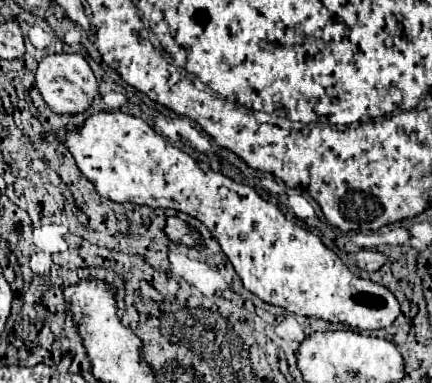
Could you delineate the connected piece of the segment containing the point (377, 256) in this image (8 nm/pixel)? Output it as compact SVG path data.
M360 251L360 253L356 253L356 257L358 257L358 267L368 273L378 271L388 261L386 255L380 251Z

